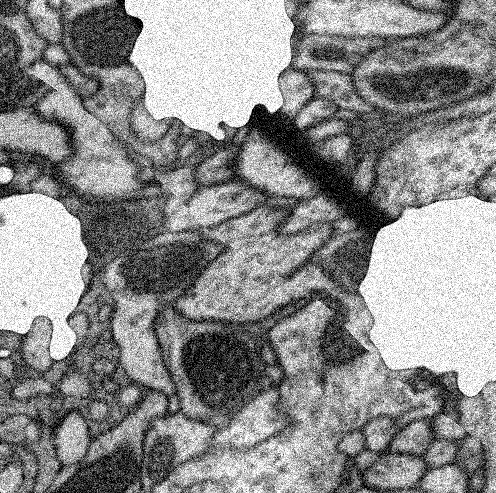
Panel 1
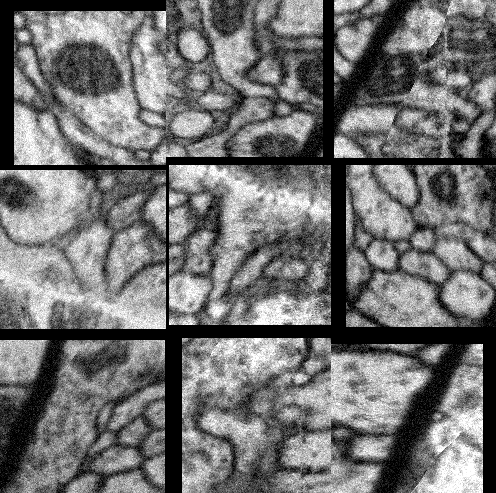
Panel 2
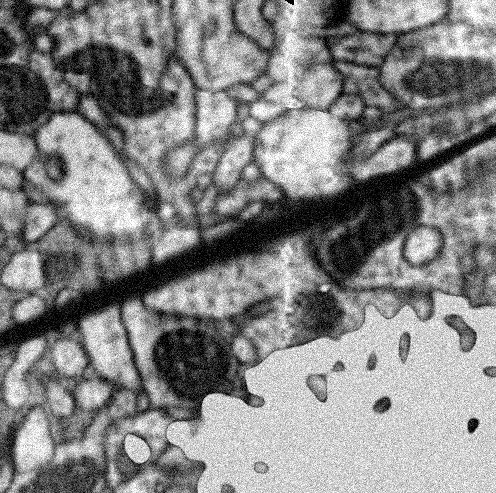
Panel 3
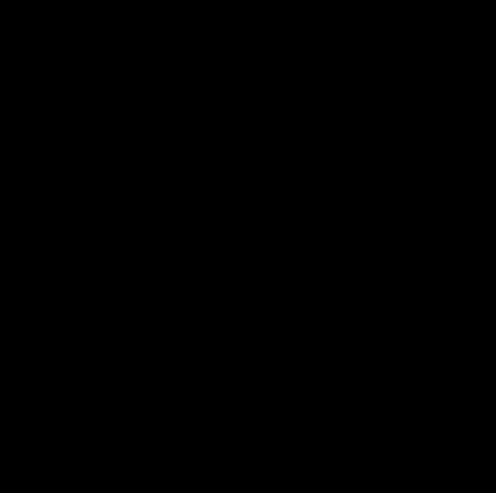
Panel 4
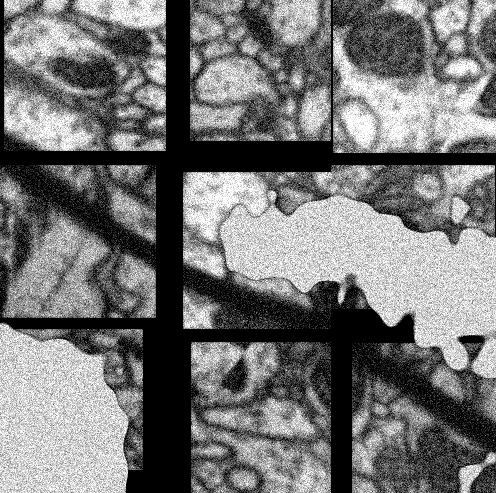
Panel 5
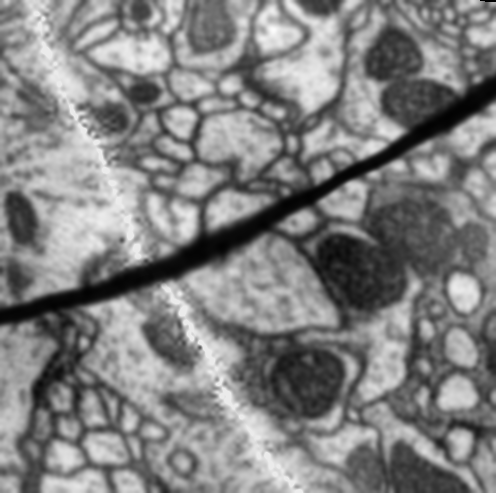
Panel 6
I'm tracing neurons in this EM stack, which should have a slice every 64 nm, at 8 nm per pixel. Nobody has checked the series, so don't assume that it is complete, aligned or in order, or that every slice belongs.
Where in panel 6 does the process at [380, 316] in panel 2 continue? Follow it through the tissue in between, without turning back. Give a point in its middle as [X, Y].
[252, 145]

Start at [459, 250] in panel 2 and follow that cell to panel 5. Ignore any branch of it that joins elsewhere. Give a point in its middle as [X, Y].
[201, 28]

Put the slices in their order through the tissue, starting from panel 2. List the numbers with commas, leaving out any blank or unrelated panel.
2, 3, 1, 6, 5

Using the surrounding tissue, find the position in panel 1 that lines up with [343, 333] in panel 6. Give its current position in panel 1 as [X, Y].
[185, 319]

